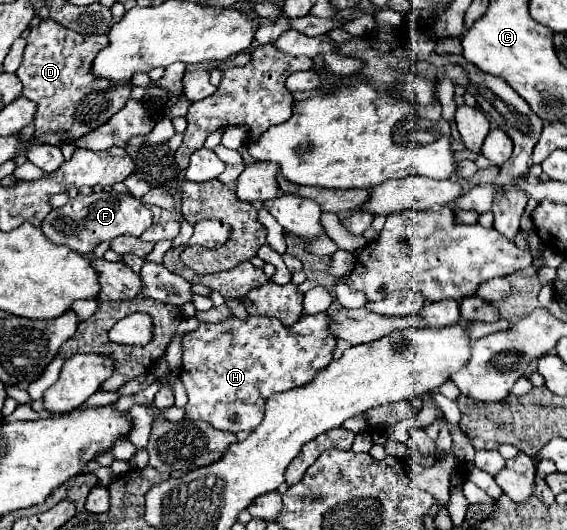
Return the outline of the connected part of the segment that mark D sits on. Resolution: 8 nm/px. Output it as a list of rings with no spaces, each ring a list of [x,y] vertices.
[[[45,19],[39,27],[31,29],[17,77],[23,83],[23,95],[37,103],[37,135],[47,131],[71,131],[71,135],[85,135],[125,107],[131,95],[131,83],[119,85],[91,73],[93,59],[107,45],[107,35],[79,35],[51,19]]]

